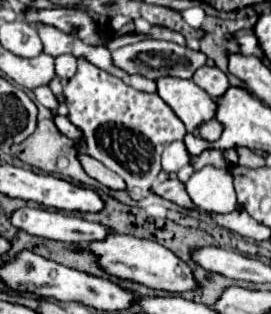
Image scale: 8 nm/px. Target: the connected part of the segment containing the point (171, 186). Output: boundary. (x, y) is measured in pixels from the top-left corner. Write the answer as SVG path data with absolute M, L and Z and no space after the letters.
M168 178L166 182L154 184L154 186L152 186L152 192L158 194L160 198L164 198L164 200L170 200L170 202L182 206L182 208L198 210L198 208L192 204L192 200L188 198L188 192L186 192L186 188L184 188L184 184L182 184L180 180L170 180L170 178Z

